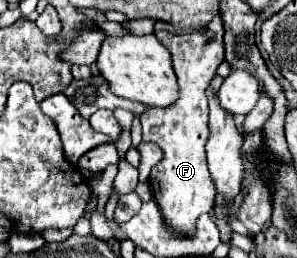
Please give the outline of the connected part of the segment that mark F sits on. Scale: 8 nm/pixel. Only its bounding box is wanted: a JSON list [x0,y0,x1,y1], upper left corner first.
[140,17,224,235]

